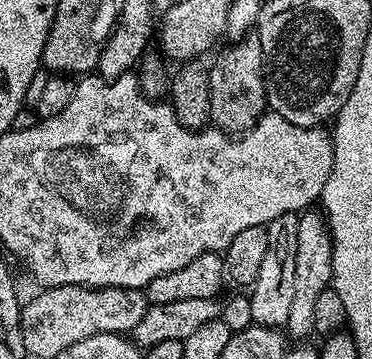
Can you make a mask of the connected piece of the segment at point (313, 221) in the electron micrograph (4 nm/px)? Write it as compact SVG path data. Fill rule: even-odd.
M312 207L299 214L297 223L297 259L293 259L293 304L289 307L289 319L285 333L291 339L307 339L315 333L313 310L321 291L331 285L333 273L333 247L331 228L325 224L325 217L318 208Z

